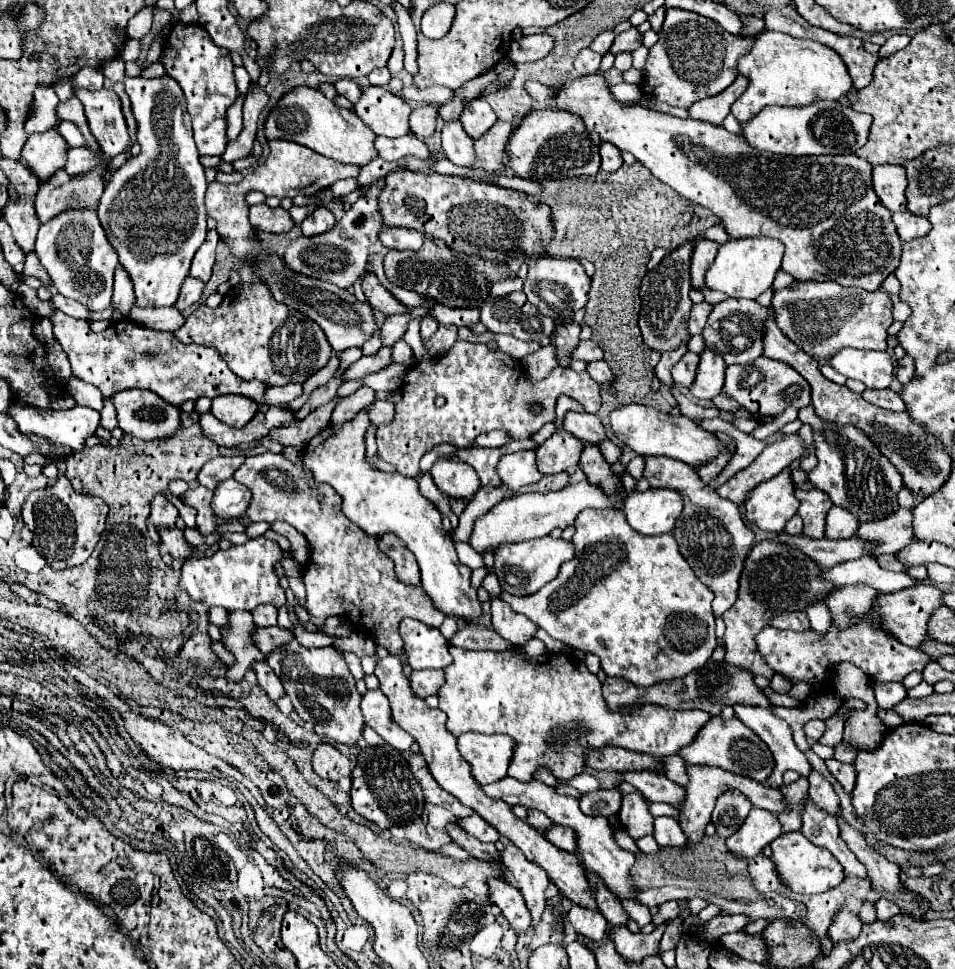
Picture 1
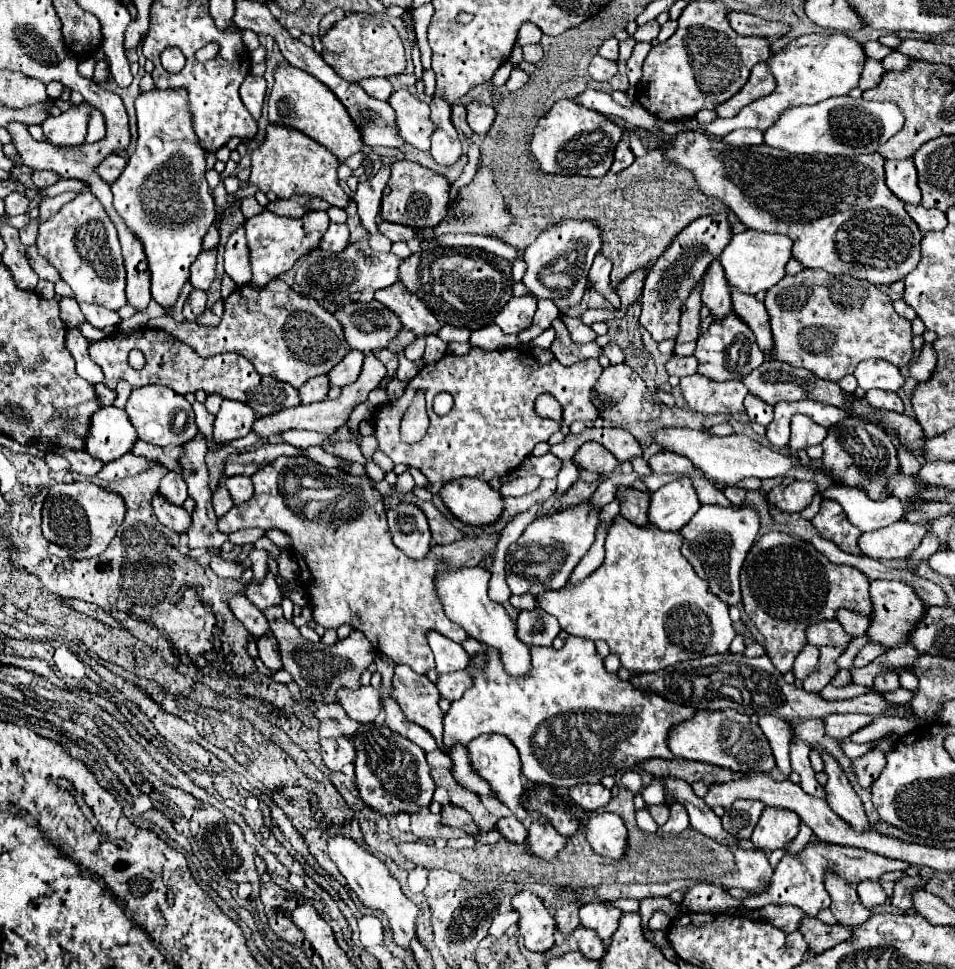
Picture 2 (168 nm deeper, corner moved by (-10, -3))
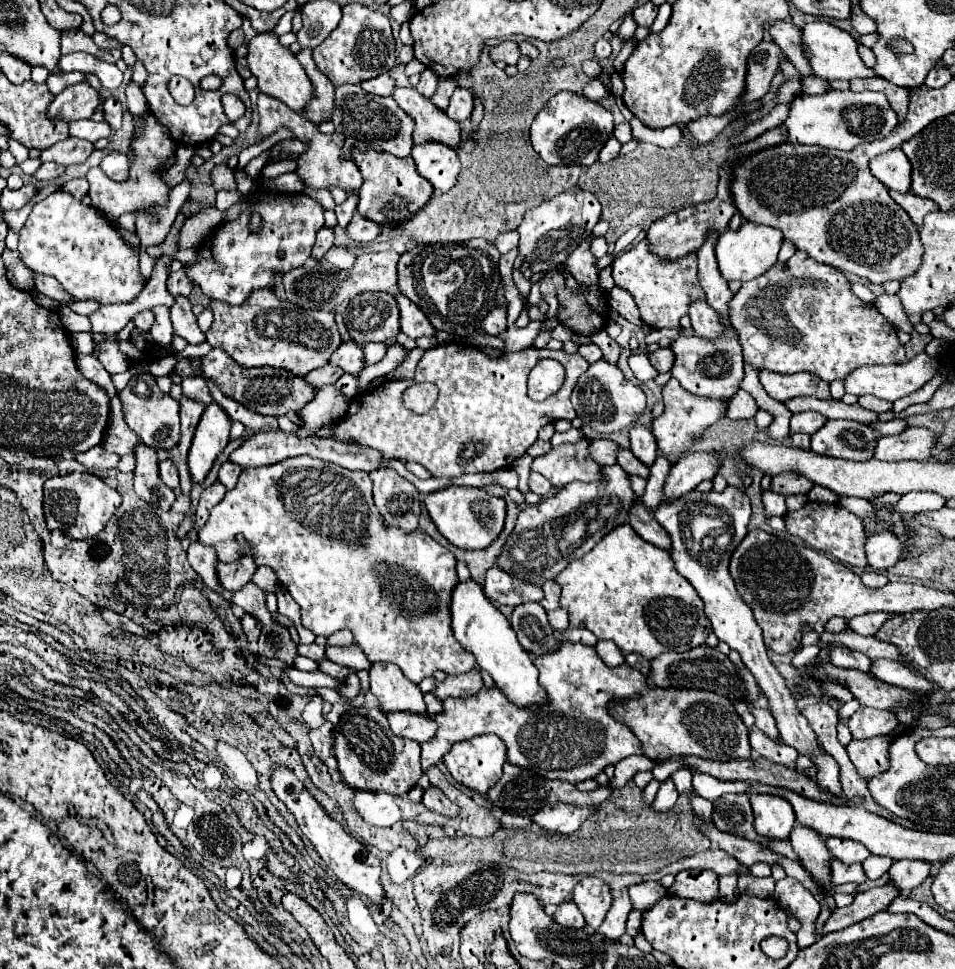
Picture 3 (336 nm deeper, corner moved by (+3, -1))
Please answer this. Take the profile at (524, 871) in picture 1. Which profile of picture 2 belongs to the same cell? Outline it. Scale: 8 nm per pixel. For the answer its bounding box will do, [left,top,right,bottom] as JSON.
[525,811,569,859]

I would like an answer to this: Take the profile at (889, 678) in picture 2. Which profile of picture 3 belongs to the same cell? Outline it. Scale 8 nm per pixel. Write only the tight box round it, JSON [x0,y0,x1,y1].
[830,647,872,673]

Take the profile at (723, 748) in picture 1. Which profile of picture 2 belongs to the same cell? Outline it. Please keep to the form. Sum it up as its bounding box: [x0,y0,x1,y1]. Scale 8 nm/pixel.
[667,709,775,773]

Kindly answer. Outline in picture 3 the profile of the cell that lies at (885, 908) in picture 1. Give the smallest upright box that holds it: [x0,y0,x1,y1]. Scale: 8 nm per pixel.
[888,861,930,893]

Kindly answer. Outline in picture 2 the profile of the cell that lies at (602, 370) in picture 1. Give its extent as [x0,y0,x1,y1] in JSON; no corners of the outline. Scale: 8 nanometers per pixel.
[591,363,661,427]

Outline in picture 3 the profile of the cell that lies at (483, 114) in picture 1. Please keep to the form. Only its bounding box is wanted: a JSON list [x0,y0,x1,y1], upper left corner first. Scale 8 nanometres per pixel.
[446,91,474,123]

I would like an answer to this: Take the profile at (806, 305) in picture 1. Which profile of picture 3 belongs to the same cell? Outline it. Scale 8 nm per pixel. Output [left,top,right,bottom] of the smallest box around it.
[730,251,904,383]

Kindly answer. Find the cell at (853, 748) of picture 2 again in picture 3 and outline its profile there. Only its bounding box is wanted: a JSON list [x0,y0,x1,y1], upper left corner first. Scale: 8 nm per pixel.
[848,707,898,739]

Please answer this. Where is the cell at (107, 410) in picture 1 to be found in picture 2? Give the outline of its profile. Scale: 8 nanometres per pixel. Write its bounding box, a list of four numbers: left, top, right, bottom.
[115,381,131,409]

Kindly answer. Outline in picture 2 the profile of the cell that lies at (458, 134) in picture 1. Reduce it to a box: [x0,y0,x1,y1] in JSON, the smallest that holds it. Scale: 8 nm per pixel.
[451,103,473,135]

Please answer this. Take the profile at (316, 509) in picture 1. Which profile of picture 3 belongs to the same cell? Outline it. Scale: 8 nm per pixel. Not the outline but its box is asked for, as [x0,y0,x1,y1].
[198,455,474,683]

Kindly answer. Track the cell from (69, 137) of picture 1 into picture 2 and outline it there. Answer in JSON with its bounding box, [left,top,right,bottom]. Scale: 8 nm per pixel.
[87,111,105,143]

